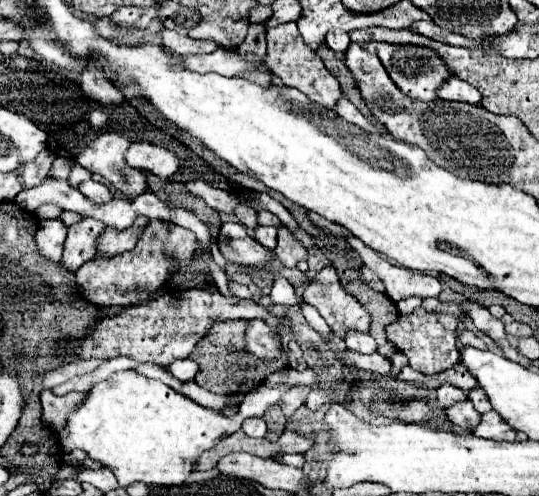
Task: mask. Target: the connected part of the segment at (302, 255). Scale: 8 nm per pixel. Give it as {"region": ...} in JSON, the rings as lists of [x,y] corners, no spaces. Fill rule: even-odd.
{"region":[[[280,228],[278,230],[278,246],[276,246],[276,256],[286,268],[294,268],[300,260],[308,258],[306,248],[290,234],[290,230]]]}

